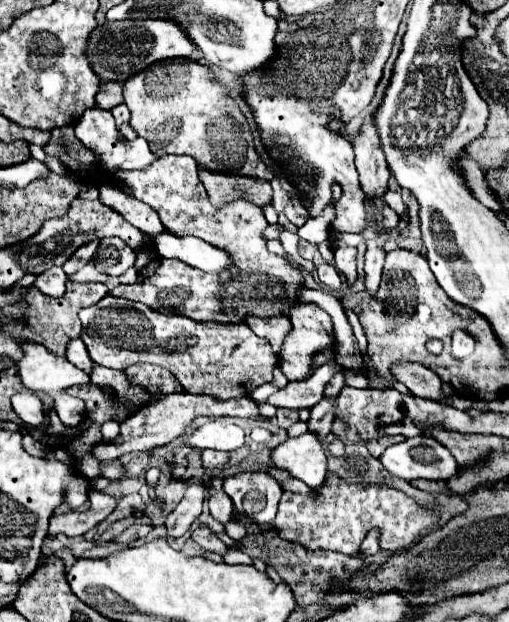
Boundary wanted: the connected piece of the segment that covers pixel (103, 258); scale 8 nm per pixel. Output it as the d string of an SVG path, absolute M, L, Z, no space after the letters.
M104 238L96 250L94 266L100 272L120 276L136 262L136 252L120 238Z

